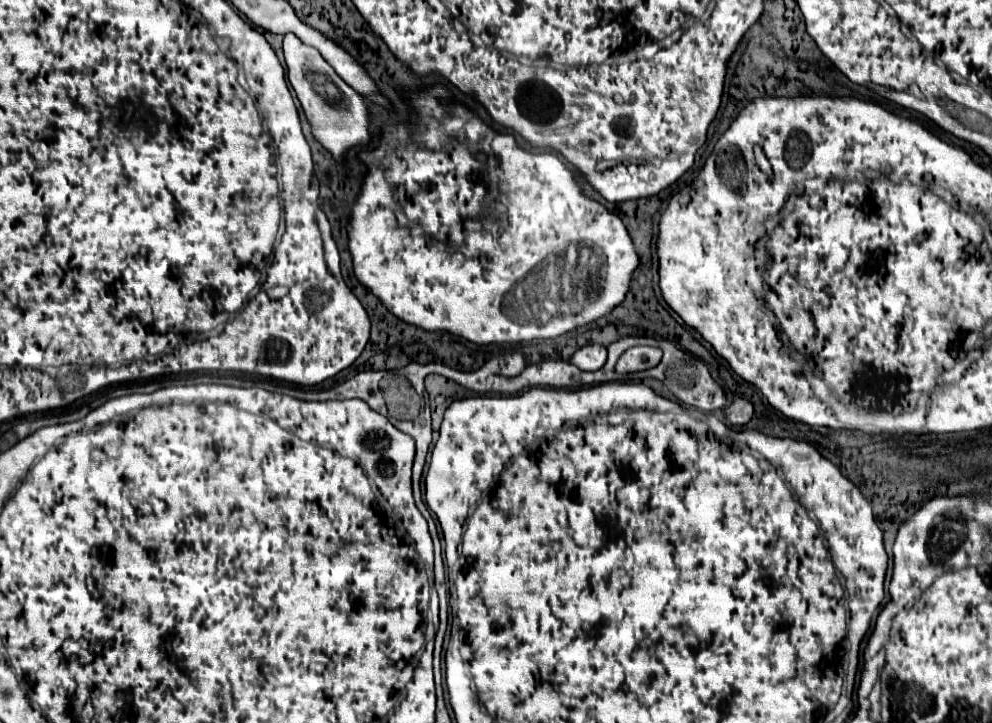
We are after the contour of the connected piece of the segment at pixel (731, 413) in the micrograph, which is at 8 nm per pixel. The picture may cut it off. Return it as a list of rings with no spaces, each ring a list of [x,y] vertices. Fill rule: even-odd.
[[[737,398],[733,400],[727,408],[725,408],[725,418],[729,420],[731,426],[745,426],[753,416],[753,404],[743,400],[743,398]]]

